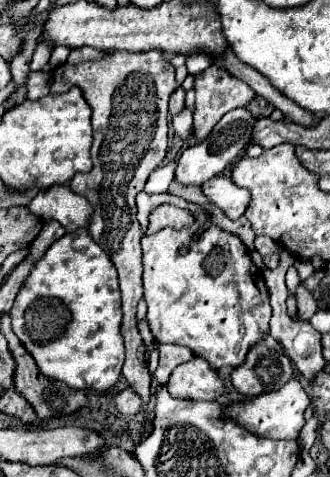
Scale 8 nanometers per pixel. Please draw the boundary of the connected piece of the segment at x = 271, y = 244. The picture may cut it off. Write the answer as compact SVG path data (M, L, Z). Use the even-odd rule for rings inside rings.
M259 236L254 241L255 250L258 251L262 256L270 255L272 253L280 254L281 247L267 236Z

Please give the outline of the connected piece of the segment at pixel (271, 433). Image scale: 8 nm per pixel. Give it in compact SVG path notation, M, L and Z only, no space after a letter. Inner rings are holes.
M290 379L282 389L264 393L260 397L246 399L242 405L230 403L226 409L226 415L230 419L236 419L242 427L252 431L258 437L268 437L268 439L298 439L300 429L304 427L304 411L310 405L310 397L302 389L302 385L296 379Z

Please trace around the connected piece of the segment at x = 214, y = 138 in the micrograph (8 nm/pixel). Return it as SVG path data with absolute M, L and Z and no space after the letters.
M246 109L228 111L220 119L220 123L214 127L214 133L208 139L204 139L198 145L188 147L182 153L182 157L178 161L178 169L176 169L176 181L180 185L202 185L208 179L220 175L228 165L232 165L240 157L240 153L244 153L246 145L252 141L254 123L256 123L256 119Z

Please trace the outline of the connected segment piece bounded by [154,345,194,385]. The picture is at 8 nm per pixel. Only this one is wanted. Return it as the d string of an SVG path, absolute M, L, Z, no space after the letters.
M158 345L160 351L160 365L154 371L154 377L166 385L170 379L172 369L176 369L180 363L186 363L188 359L192 359L192 351L188 347L180 347L180 345Z

